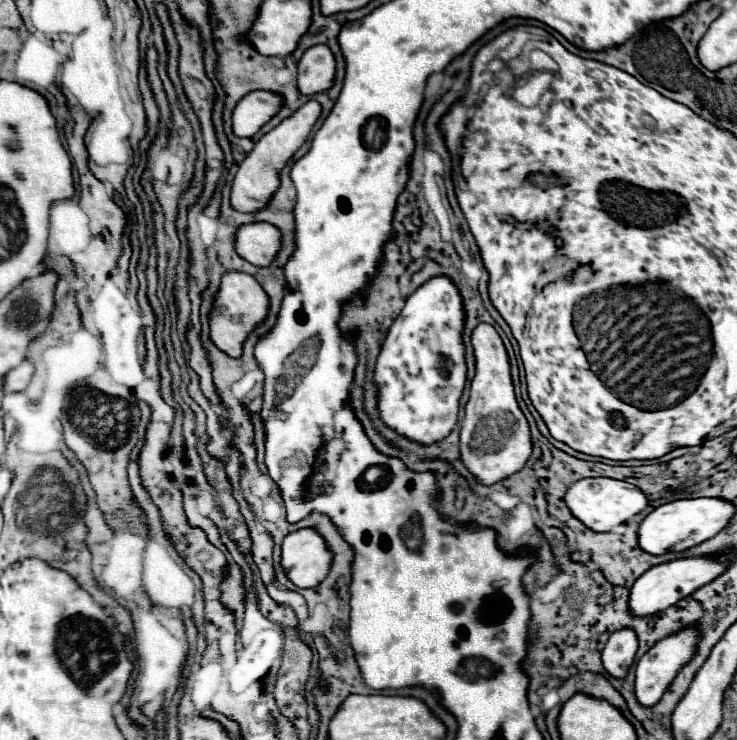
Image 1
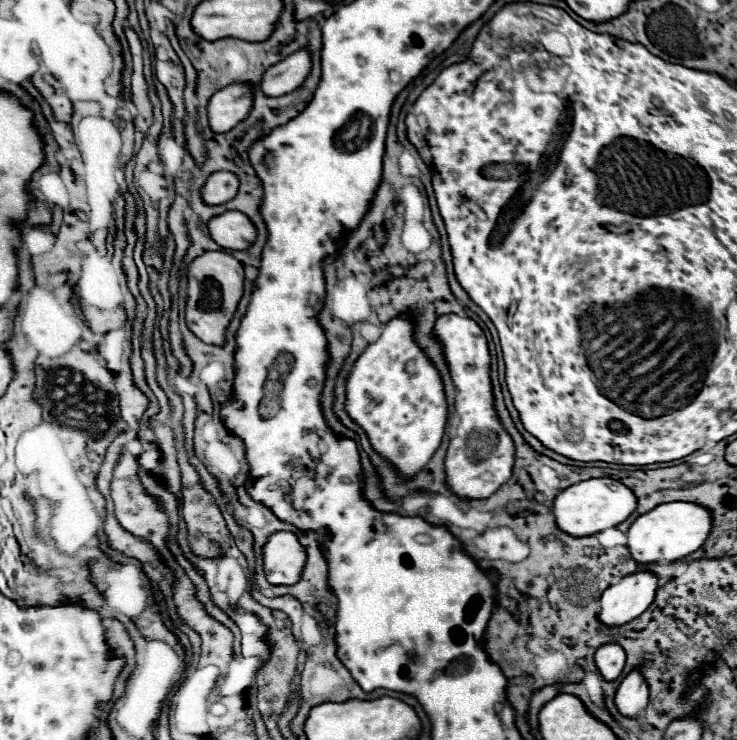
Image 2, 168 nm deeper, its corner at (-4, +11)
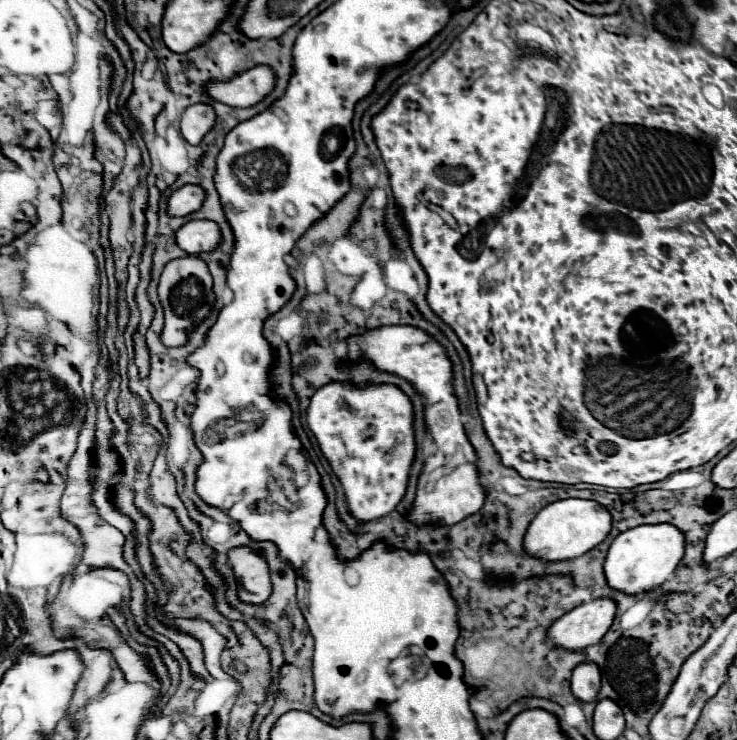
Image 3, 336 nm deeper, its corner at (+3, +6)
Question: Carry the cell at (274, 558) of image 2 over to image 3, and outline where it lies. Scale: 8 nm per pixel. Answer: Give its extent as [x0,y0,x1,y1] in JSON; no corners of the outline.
[227,547,269,605]

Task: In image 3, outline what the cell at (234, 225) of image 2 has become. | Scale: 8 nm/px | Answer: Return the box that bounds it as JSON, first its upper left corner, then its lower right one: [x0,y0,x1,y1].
[175,221,221,255]

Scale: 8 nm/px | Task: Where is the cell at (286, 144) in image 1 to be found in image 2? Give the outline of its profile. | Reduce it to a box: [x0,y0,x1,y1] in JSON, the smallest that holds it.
[202,172,240,204]

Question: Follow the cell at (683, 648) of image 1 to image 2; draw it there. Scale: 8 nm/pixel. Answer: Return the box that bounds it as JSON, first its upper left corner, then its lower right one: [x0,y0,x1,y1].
[616,668,650,716]

